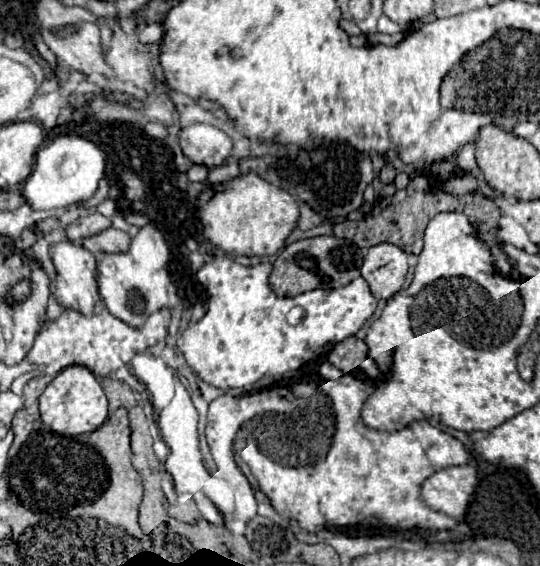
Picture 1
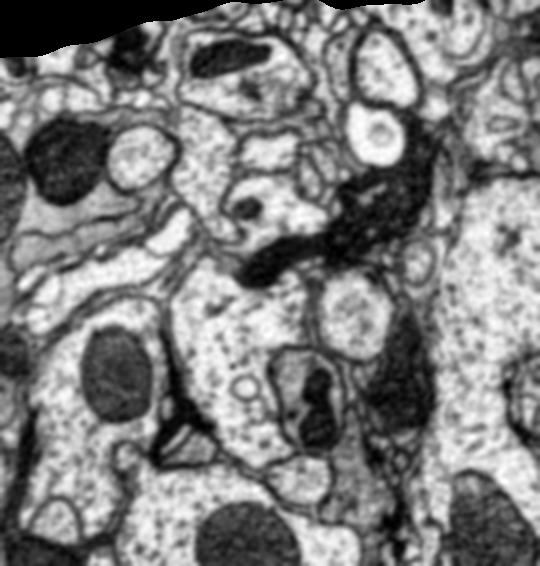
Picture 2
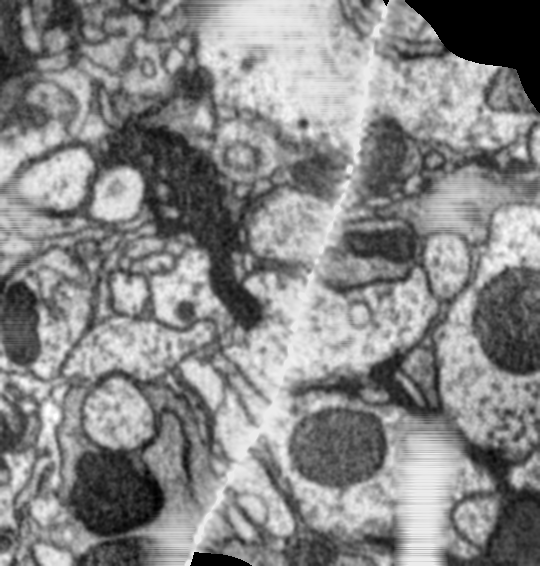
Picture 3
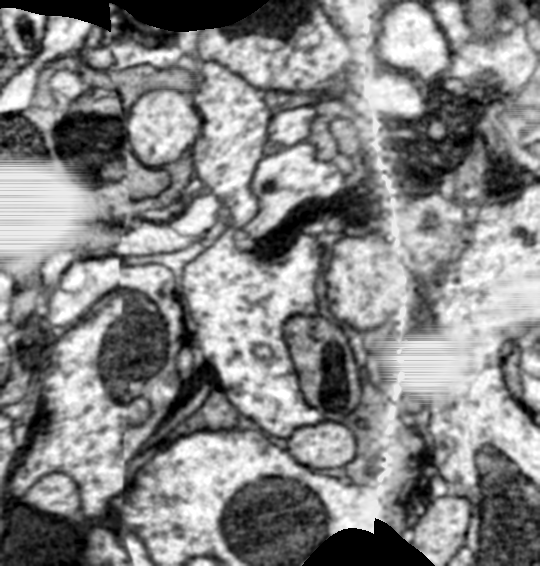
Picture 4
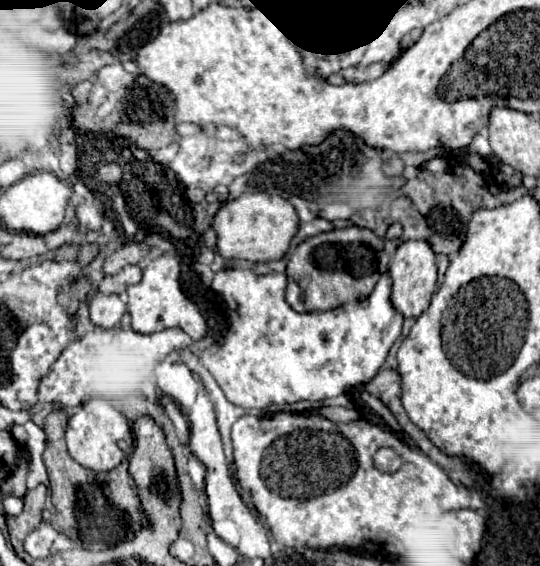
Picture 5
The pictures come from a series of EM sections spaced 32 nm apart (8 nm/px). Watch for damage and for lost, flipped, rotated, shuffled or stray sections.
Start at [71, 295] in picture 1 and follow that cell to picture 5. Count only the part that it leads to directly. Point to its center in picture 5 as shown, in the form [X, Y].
[106, 312]

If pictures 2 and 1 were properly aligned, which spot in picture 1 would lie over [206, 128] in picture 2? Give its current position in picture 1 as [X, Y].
[54, 337]

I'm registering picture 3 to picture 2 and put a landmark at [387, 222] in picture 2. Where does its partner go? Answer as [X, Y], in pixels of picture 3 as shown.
[200, 187]

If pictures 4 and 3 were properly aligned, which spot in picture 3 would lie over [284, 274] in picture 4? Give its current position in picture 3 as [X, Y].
[278, 302]

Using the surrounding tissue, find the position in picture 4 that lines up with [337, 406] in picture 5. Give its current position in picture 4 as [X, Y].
[194, 358]

